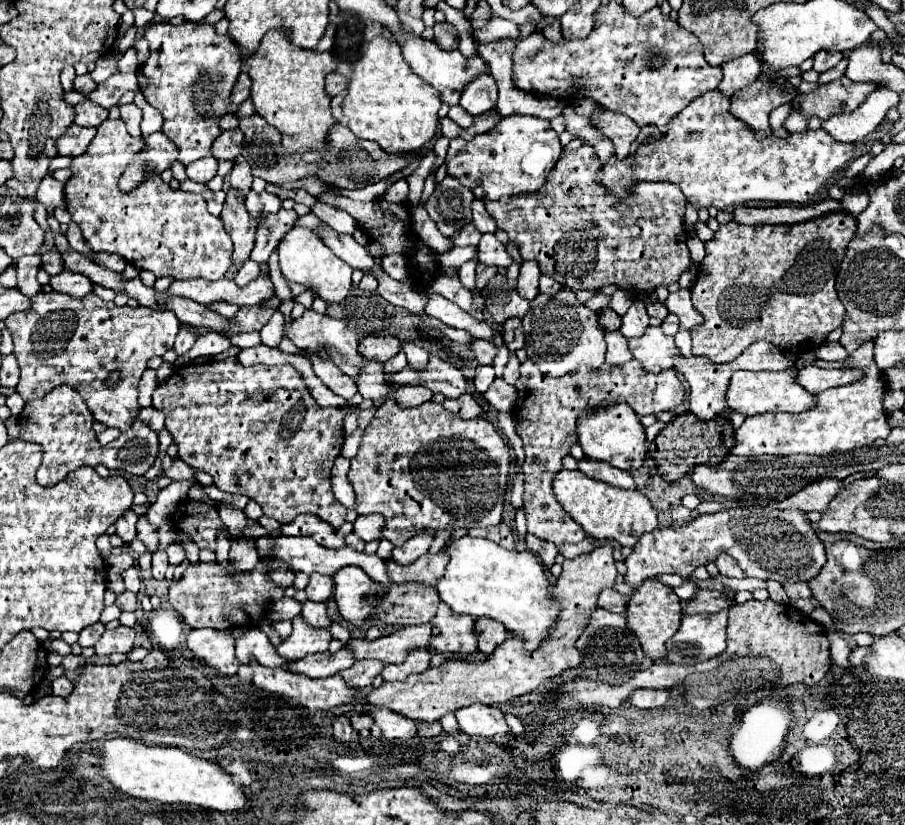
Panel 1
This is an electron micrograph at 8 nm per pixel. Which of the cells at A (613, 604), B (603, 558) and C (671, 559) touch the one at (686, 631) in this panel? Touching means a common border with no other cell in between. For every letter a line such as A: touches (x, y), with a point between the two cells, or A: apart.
A: apart
B: apart
C: apart

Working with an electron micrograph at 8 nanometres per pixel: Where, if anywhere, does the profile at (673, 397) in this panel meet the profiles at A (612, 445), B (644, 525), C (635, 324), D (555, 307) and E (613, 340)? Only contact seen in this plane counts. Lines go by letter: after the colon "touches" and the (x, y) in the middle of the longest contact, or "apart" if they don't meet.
A: touches (603, 407)
B: touches (562, 506)
C: apart
D: touches (543, 373)
E: touches (614, 364)

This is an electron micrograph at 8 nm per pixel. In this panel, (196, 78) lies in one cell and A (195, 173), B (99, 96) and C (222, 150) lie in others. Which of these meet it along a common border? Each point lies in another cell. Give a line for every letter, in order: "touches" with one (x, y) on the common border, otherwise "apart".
A: touches (198, 159)
B: touches (137, 80)
C: touches (214, 142)

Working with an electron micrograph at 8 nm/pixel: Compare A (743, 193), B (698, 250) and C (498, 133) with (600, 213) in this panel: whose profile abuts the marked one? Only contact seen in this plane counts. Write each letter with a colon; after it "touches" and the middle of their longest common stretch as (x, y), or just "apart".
A: touches (635, 185)
B: touches (688, 248)
C: touches (527, 192)

